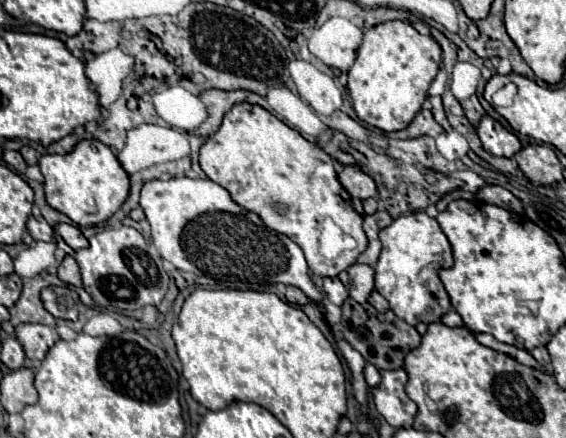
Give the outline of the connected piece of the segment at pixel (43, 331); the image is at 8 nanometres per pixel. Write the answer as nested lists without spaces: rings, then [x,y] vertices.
[[[24,323],[20,327],[16,327],[16,337],[22,343],[26,355],[30,359],[42,359],[50,345],[54,345],[60,335],[54,327],[48,325],[34,325],[34,323]]]

